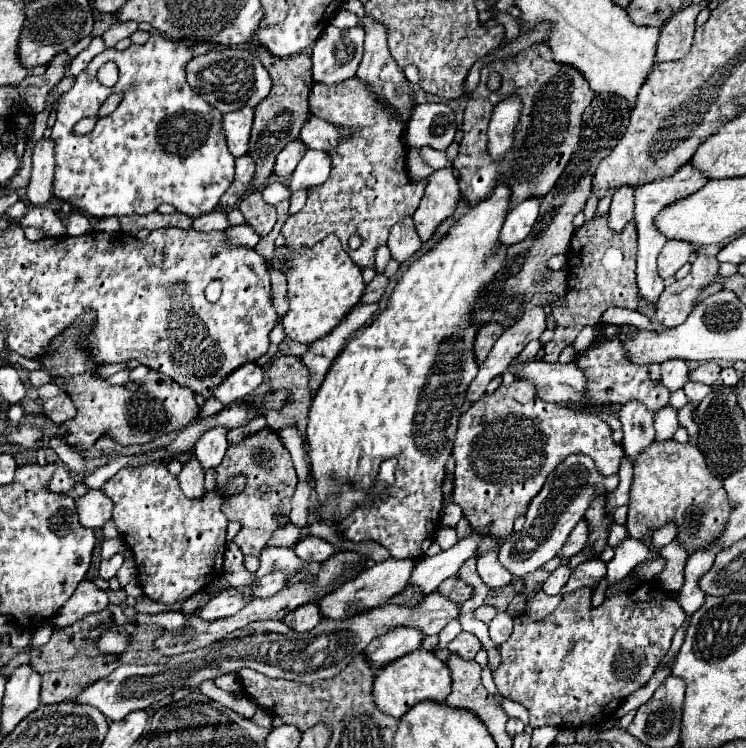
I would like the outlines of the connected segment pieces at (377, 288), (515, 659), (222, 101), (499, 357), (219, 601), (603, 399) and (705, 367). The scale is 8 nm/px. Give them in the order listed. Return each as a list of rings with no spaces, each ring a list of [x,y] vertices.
[[[375,274],[375,278],[365,286],[365,294],[361,296],[359,304],[355,304],[355,308],[357,308],[357,306],[363,306],[363,304],[375,304],[375,302],[379,302],[381,296],[385,294],[387,282],[389,282],[389,280],[387,280],[385,274]]]
[[[655,582],[643,584],[635,592],[617,592],[605,598],[597,608],[591,606],[591,596],[591,588],[575,594],[563,594],[561,606],[545,620],[533,620],[525,612],[515,616],[509,640],[499,646],[501,664],[493,672],[493,682],[501,696],[527,708],[531,718],[529,724],[533,728],[547,724],[559,728],[579,728],[583,724],[595,726],[609,718],[631,692],[647,684],[669,652],[673,634],[685,620],[685,612],[677,604],[675,596],[657,588]]]
[[[223,48],[223,50],[209,50],[203,56],[195,56],[185,66],[187,82],[195,92],[217,108],[221,114],[239,110],[241,106],[255,108],[271,90],[271,78],[263,64],[251,56],[251,52],[243,48]]]
[[[539,306],[525,312],[521,320],[517,320],[511,328],[507,328],[495,342],[487,360],[479,366],[479,374],[469,384],[467,400],[475,402],[479,396],[483,396],[487,384],[497,374],[503,374],[507,370],[511,358],[515,358],[531,340],[539,338],[543,334],[543,330],[545,330],[545,312]]]
[[[253,576],[251,584],[249,584],[249,594],[245,596],[239,588],[229,586],[225,590],[221,590],[219,594],[215,594],[199,612],[199,618],[203,620],[217,620],[217,618],[225,618],[231,616],[235,612],[239,612],[247,602],[251,602],[255,598],[255,588],[257,588],[257,576]]]
[[[617,336],[613,340],[603,340],[601,344],[597,342],[589,350],[581,352],[577,356],[577,366],[585,374],[587,386],[583,390],[583,398],[589,402],[599,402],[599,406],[625,406],[627,402],[641,402],[647,406],[647,410],[661,410],[669,406],[669,388],[665,388],[661,382],[653,382],[649,376],[649,366],[637,364],[629,360],[627,352],[623,350],[623,338]]]
[[[703,362],[691,372],[691,380],[713,386],[715,380],[719,378],[719,372],[721,372],[721,366],[717,362]]]

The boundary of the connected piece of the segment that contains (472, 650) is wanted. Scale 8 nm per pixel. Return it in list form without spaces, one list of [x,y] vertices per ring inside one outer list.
[[[459,632],[449,644],[447,644],[447,650],[449,652],[455,652],[459,654],[461,658],[465,660],[473,660],[473,656],[477,654],[477,650],[481,648],[481,642],[475,634],[471,632]]]

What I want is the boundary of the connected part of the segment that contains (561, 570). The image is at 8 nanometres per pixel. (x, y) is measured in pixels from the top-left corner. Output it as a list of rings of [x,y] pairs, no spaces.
[[[561,564],[557,570],[553,570],[551,572],[551,576],[545,580],[545,584],[543,584],[543,592],[545,594],[559,594],[561,592],[561,588],[565,586],[565,582],[569,580],[569,576],[571,576],[571,568],[567,566],[567,564]]]

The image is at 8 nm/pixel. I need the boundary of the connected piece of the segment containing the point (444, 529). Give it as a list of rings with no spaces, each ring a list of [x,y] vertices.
[[[441,524],[439,530],[437,530],[437,536],[435,536],[435,542],[437,542],[443,550],[451,548],[451,546],[457,542],[457,532],[455,532],[455,528]]]

